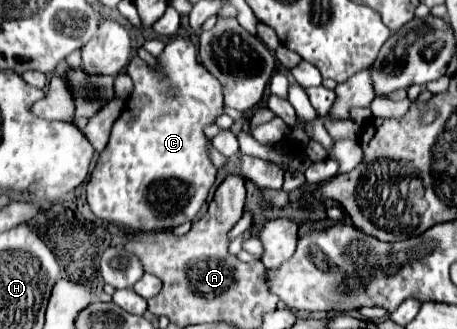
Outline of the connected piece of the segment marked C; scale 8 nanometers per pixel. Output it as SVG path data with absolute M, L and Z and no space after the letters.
M174 39L158 57L160 71L152 71L140 57L132 57L126 73L134 79L134 91L126 101L126 109L112 127L110 141L100 153L100 159L86 185L90 209L104 219L114 219L116 225L134 231L168 231L186 221L194 221L200 213L210 187L216 181L216 167L208 159L204 127L222 115L222 87L206 67L198 63L196 47L190 39Z

